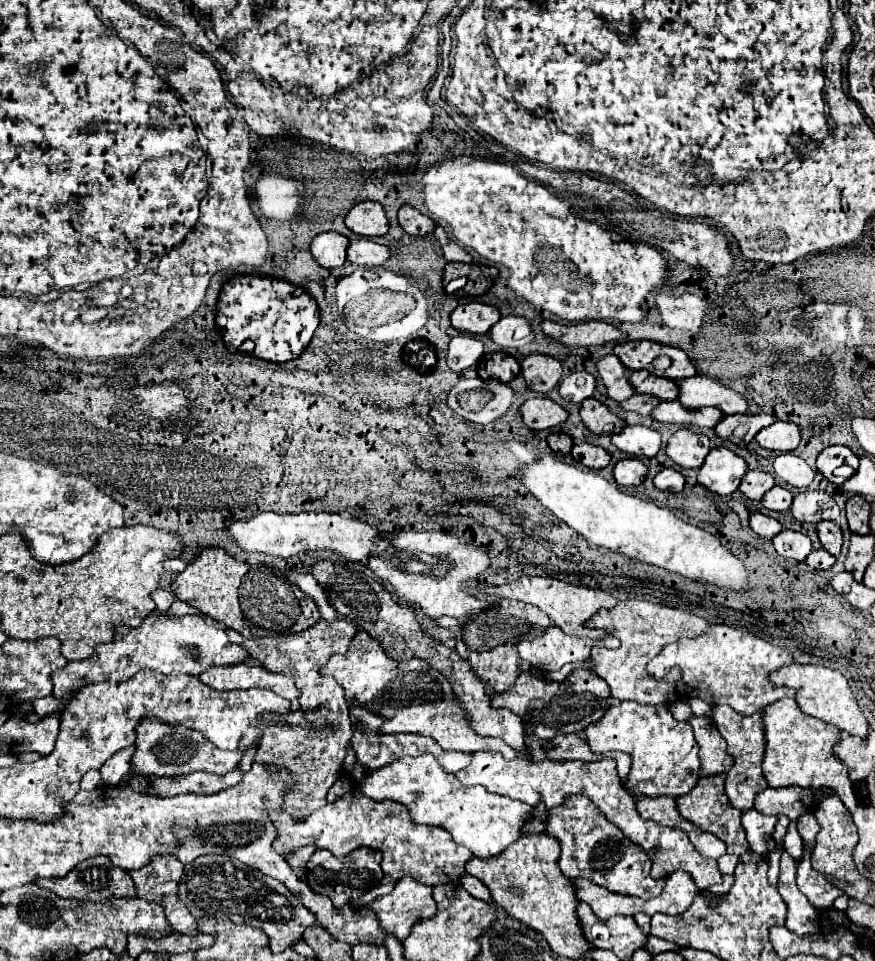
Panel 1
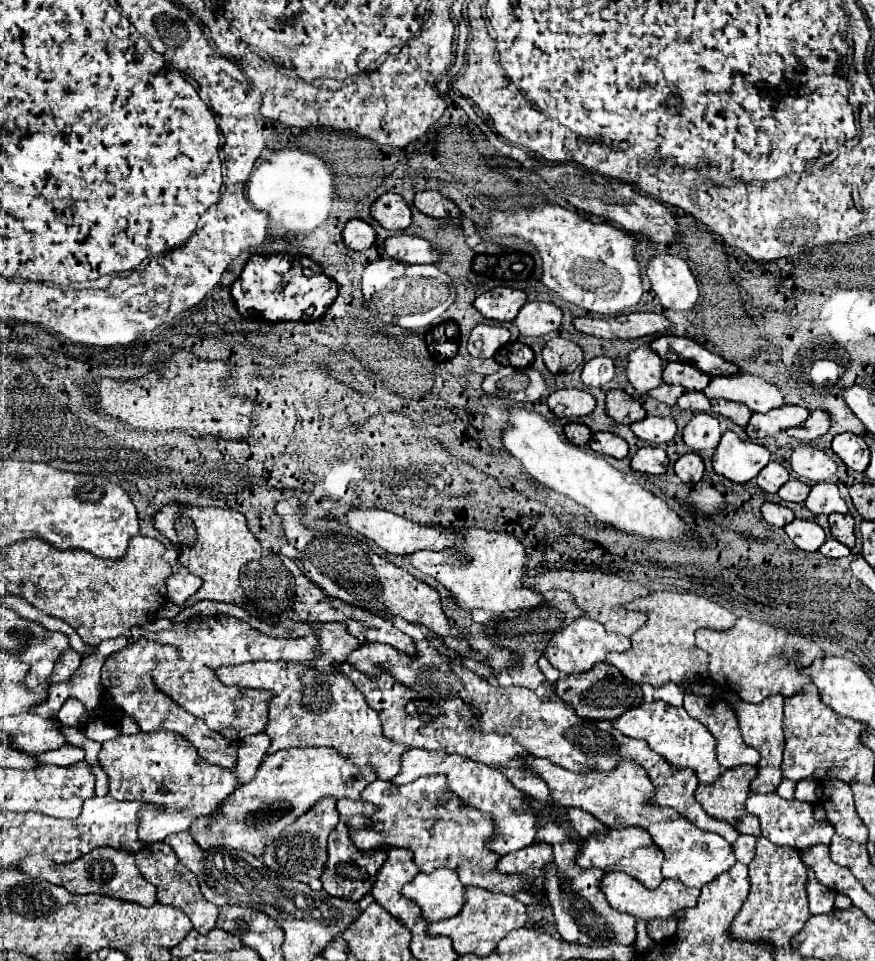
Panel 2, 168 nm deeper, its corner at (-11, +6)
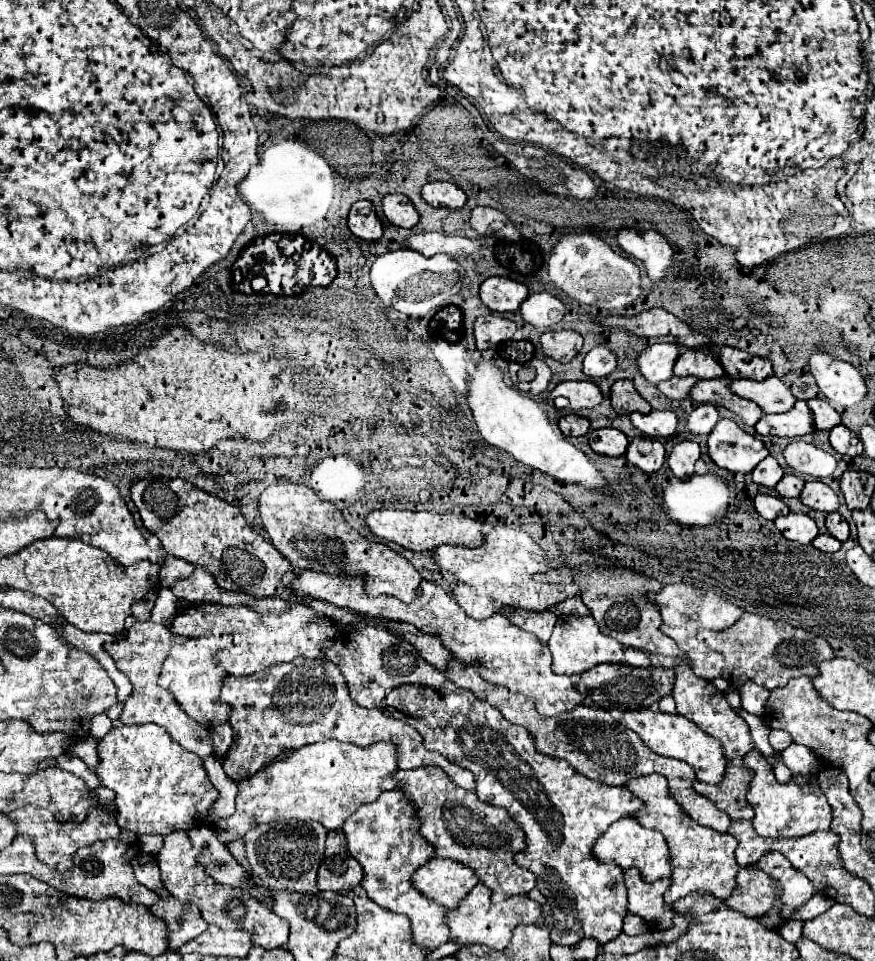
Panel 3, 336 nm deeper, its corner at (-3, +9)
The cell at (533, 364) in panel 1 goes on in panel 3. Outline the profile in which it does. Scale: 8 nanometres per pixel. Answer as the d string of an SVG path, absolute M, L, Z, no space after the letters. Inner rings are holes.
M559 330L559 332L545 332L541 336L543 352L559 362L569 362L573 360L581 346L583 346L583 336L575 330Z

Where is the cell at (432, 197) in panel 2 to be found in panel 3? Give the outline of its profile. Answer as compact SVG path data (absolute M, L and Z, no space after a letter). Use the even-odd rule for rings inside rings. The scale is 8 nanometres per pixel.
M429 182L423 186L421 194L431 206L443 206L443 208L465 206L465 192L451 182Z

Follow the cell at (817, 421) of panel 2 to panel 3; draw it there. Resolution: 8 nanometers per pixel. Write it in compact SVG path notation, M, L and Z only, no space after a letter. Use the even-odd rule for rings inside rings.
M811 398L811 400L807 400L807 404L813 410L813 420L819 430L831 430L833 426L837 426L841 422L839 412L827 400Z

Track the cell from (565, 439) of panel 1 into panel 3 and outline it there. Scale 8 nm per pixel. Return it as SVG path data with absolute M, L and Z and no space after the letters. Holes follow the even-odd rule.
M567 414L559 420L559 428L565 436L585 436L589 432L589 420L577 414Z

